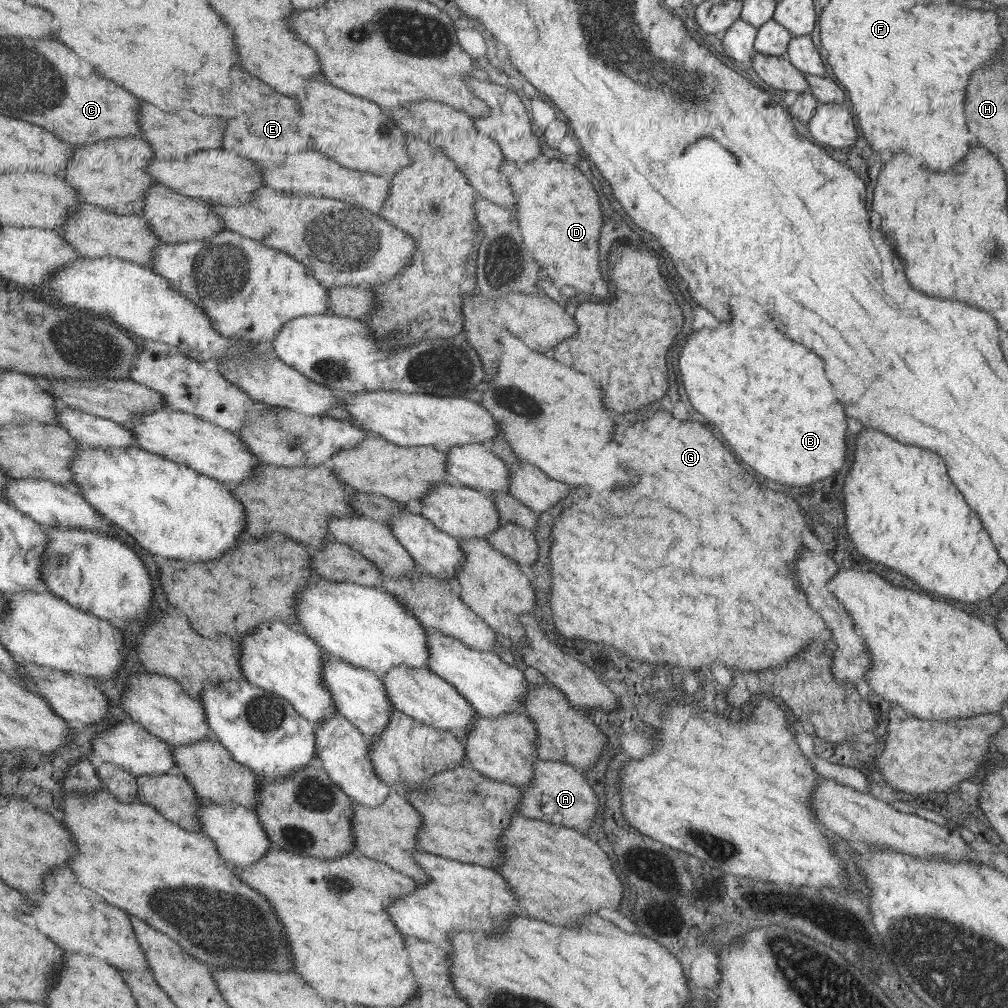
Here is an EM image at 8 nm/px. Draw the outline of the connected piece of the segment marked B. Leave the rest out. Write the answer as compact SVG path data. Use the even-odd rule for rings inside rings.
M725 324L717 330L701 328L689 336L679 352L681 384L691 406L717 426L731 450L755 472L769 480L809 486L821 478L833 476L845 466L845 414L837 402L831 384L823 374L823 362L805 346L793 344L785 334L743 334L739 326L729 334Z

